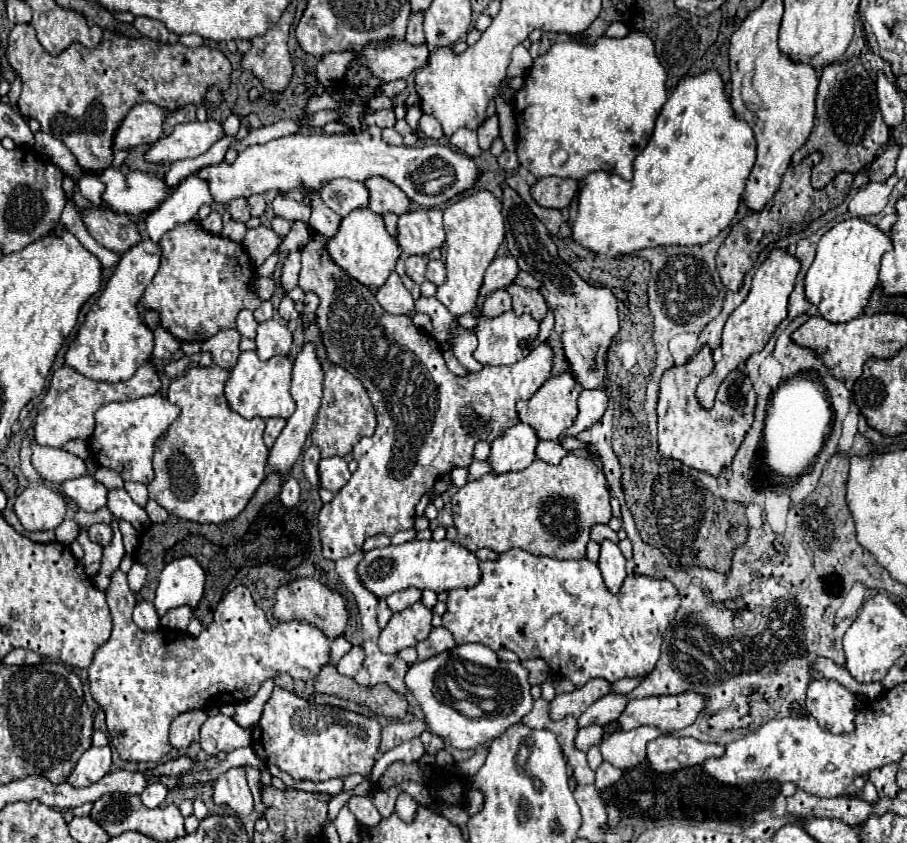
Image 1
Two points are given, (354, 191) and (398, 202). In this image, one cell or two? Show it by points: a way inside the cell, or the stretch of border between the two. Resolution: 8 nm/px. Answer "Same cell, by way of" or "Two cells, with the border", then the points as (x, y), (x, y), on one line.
Two cells, with the border (364, 183), (364, 186), (366, 186), (369, 192), (368, 207)

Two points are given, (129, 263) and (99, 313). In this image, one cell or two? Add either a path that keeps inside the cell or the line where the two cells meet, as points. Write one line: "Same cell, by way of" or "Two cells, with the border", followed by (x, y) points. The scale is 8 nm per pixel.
Same cell, by way of (104, 314)

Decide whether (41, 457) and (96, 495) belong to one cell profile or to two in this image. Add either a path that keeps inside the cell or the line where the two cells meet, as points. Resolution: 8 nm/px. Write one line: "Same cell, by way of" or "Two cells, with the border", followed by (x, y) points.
Two cells, with the border (60, 486), (66, 480), (71, 480), (72, 478), (79, 478), (80, 476), (87, 475)

